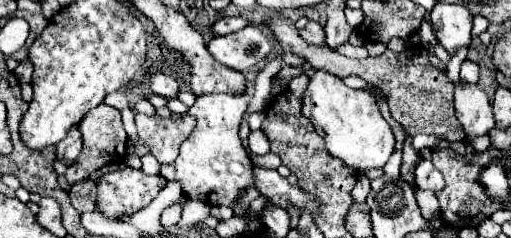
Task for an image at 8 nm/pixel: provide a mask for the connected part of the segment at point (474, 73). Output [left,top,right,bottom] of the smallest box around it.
[459,60,479,84]

